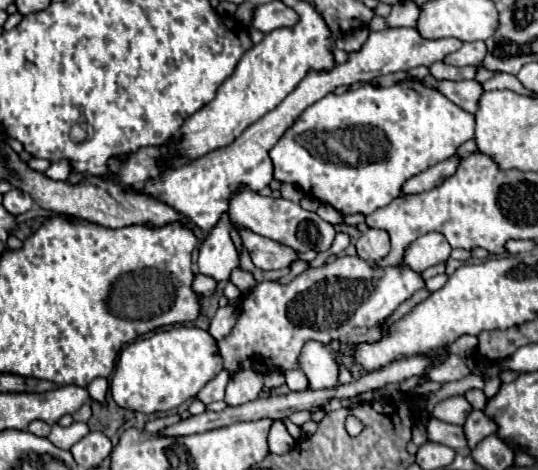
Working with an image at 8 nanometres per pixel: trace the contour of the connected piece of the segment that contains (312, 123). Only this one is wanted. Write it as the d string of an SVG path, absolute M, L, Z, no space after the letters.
M404 80L390 88L362 84L344 94L328 94L308 106L296 124L270 150L274 178L294 184L304 194L334 206L344 214L370 214L390 204L402 190L402 184L426 168L456 154L458 146L474 136L474 114L450 102L440 90L426 88L420 82Z

